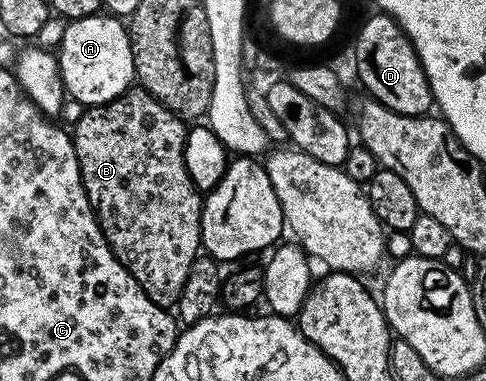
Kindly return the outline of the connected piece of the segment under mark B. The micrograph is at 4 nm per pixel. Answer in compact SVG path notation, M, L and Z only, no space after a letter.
M130 87L107 103L88 106L82 118L71 129L75 155L79 159L81 182L85 188L89 206L93 208L93 216L101 224L101 230L111 247L111 251L117 256L121 266L135 279L135 283L139 283L139 287L143 287L147 299L151 299L151 303L155 303L161 309L167 310L172 310L176 306L179 295L183 291L183 283L187 283L187 271L191 267L191 263L202 252L201 206L203 204L203 193L202 190L195 187L191 175L187 175L187 163L185 162L186 132L186 122L177 117L159 99L153 97L148 90L142 87Z

